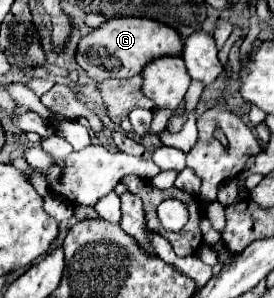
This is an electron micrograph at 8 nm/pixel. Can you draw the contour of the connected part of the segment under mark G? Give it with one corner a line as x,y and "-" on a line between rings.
112,18
80,38
76,48
76,64
96,82
108,78
130,78
140,74
142,68
154,58
164,54
180,54
182,46
184,42
180,34
170,26
158,24
150,18

